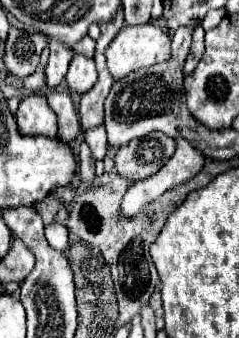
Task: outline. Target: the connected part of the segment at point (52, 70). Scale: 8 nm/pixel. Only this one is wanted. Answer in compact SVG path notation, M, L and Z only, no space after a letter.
M49 39L49 43L51 43L51 53L45 65L45 83L47 83L47 89L55 89L65 79L69 61L73 57L73 49L65 49L59 41L53 41L53 39Z

